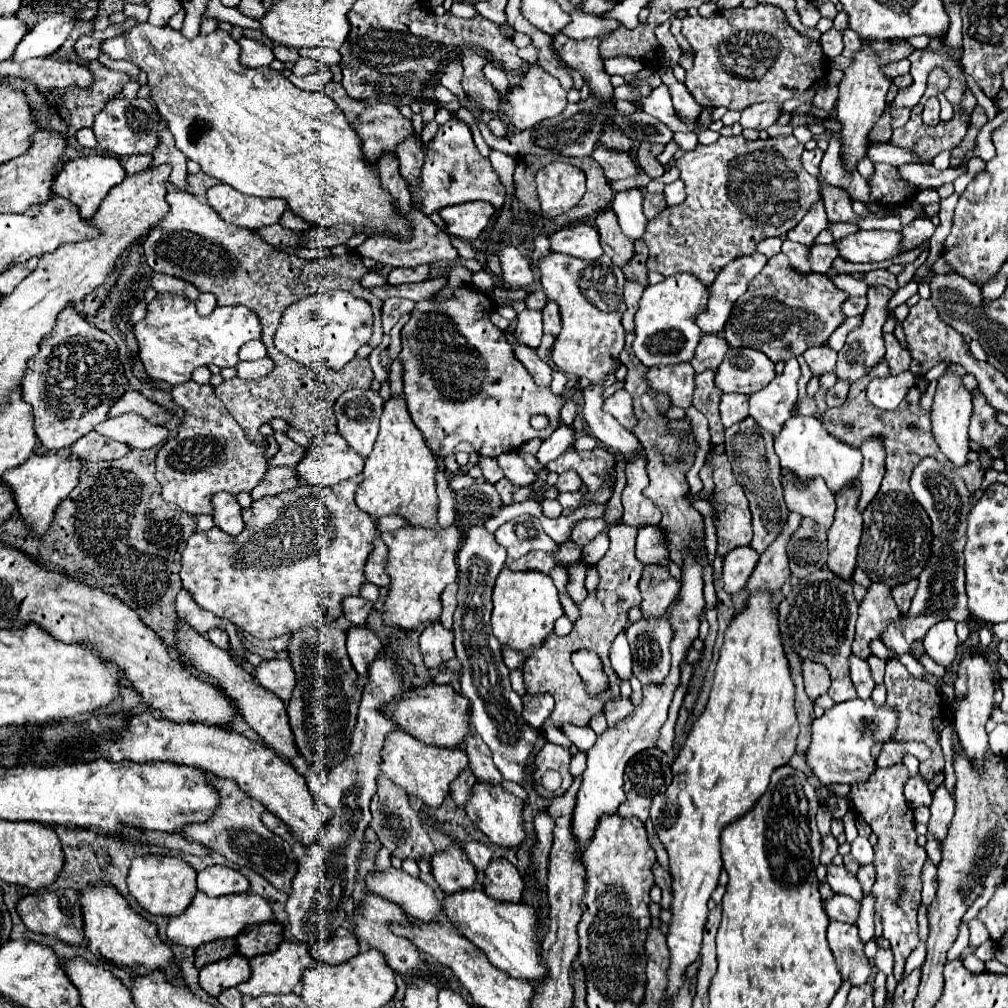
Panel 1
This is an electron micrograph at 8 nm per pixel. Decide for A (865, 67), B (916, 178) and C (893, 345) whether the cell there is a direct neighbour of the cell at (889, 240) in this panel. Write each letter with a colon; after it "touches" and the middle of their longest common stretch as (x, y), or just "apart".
A: apart
B: apart
C: apart

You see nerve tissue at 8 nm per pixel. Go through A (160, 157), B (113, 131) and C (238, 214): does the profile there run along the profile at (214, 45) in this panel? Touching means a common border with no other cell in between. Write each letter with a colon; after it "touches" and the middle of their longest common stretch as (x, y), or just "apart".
A: touches (174, 139)
B: touches (155, 108)
C: touches (254, 195)

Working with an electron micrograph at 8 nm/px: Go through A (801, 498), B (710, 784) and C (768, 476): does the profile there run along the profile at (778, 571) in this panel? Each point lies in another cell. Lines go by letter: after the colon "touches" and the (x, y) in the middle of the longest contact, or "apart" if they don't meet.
A: touches (796, 512)
B: touches (760, 590)
C: touches (776, 535)

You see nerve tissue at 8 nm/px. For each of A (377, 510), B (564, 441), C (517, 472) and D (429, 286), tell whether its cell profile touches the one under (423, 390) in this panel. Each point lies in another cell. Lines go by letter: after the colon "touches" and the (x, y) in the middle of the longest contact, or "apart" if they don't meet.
A: touches (419, 430)
B: touches (552, 431)
C: touches (505, 452)
D: touches (424, 299)

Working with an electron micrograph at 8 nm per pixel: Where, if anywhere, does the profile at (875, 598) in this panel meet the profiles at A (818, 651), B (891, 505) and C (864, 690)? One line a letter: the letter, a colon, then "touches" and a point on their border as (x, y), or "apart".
A: touches (854, 628)
B: touches (882, 583)
C: touches (859, 656)

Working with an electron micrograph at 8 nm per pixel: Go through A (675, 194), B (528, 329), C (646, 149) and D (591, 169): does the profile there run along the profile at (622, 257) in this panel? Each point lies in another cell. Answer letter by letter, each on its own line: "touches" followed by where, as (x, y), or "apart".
A: apart
B: apart
C: apart
D: touches (600, 213)

